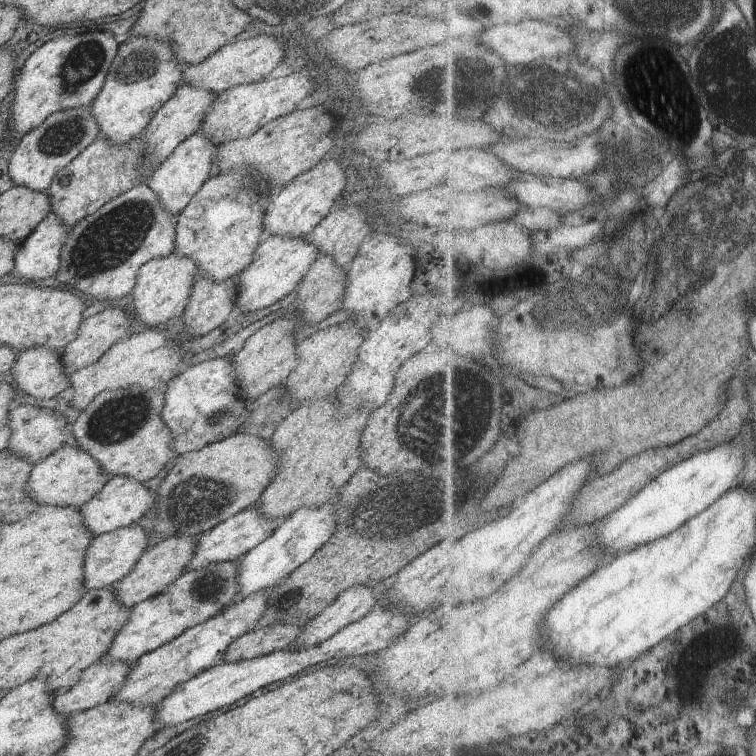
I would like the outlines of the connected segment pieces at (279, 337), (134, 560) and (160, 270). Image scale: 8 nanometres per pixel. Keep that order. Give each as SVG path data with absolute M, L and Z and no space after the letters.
M288 318L276 320L272 324L266 324L258 332L254 332L244 344L242 350L233 355L238 384L240 384L242 392L246 394L244 398L257 399L258 396L268 392L270 388L278 387L294 370L294 367L298 364L297 345L294 343L297 330L300 330L300 328L298 326L294 328L292 318L290 320Z
M136 523L106 534L94 537L86 550L84 567L84 586L86 591L100 590L113 586L119 580L126 578L127 574L138 564L140 556L146 552L148 547L148 536L141 526Z
M174 252L168 256L148 260L138 270L138 276L136 276L131 306L133 314L136 314L138 320L149 328L164 327L166 322L183 314L183 310L190 302L193 284L200 274L200 266L196 264L196 260L186 258L186 256L178 256Z

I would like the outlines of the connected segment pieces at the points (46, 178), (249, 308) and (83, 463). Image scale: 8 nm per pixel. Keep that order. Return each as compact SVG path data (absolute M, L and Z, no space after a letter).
M92 103L76 108L68 108L62 112L50 114L38 128L30 130L20 138L20 144L9 163L10 178L36 192L45 192L52 184L54 176L66 168L89 144L99 136L98 122L92 116Z
M266 235L258 245L252 262L235 279L238 290L236 313L256 312L259 308L278 303L281 298L296 291L299 282L308 274L310 266L319 255L320 250L308 244L305 237Z
M64 445L32 468L26 490L28 490L30 498L34 502L38 502L38 505L79 508L91 498L94 498L112 478L114 478L114 474L106 472L98 464L98 460L92 458L86 450L82 450L77 445Z

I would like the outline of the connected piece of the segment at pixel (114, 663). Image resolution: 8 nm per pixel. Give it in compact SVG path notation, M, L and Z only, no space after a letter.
M104 659L82 672L80 680L66 692L54 696L52 706L64 716L98 706L111 699L124 688L130 666L135 662Z

